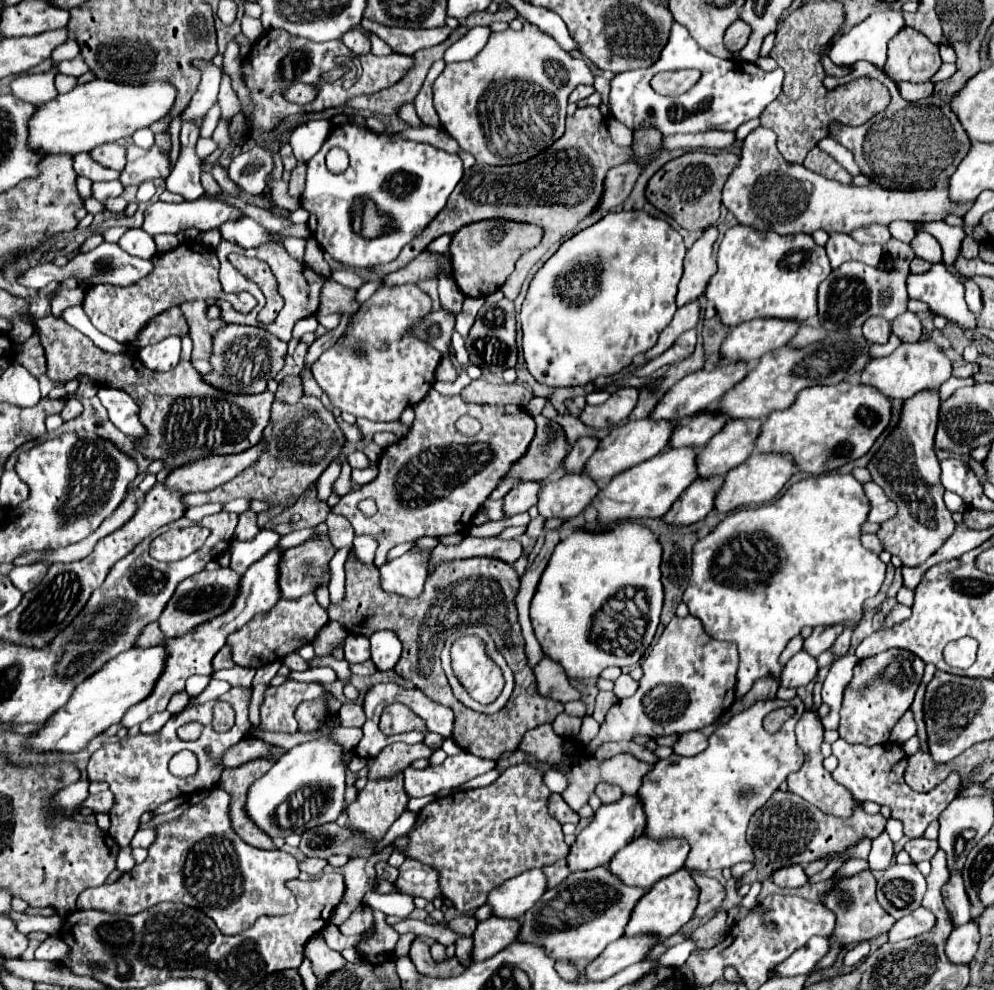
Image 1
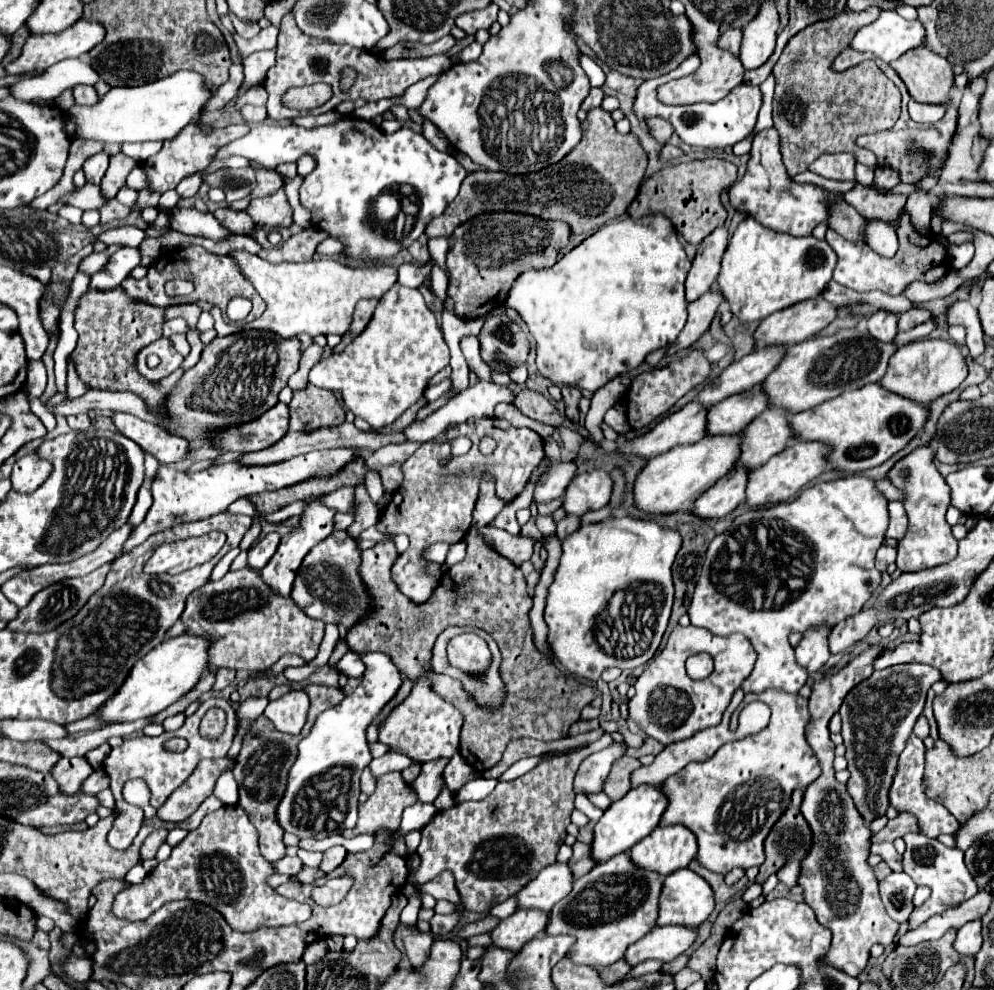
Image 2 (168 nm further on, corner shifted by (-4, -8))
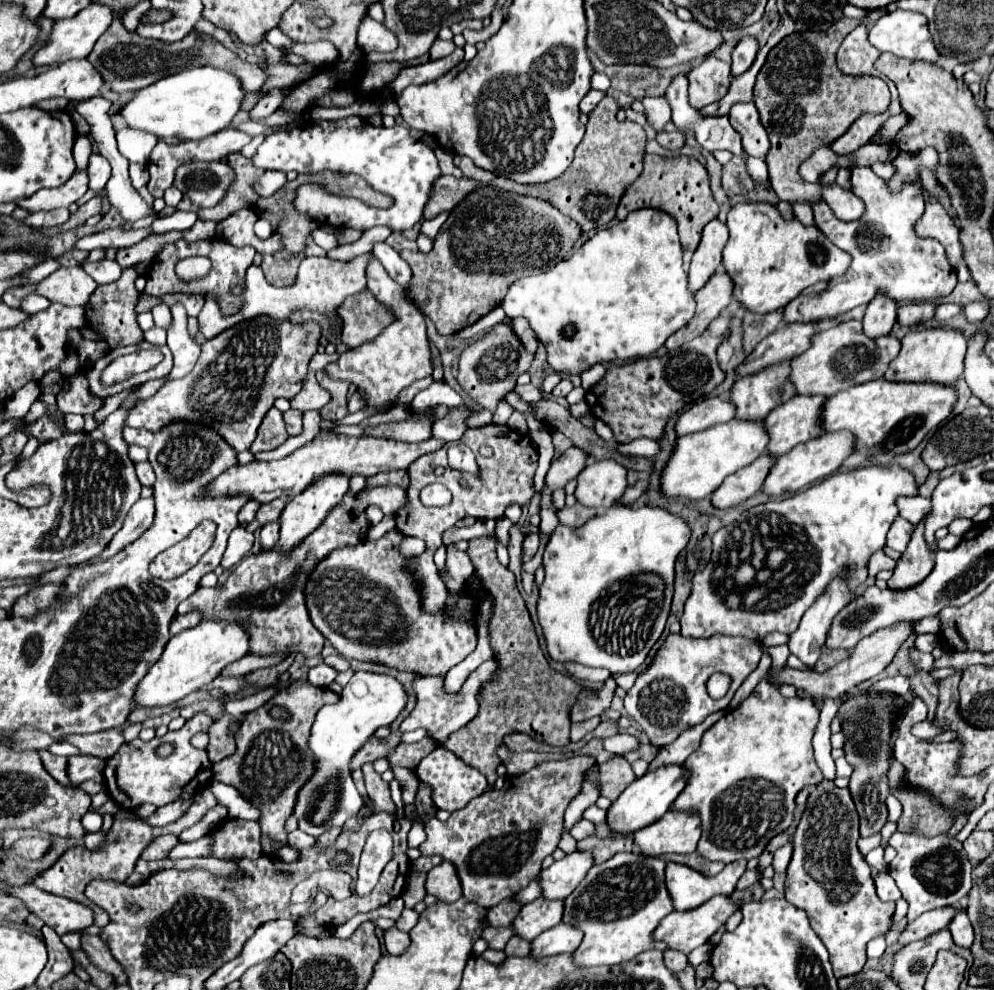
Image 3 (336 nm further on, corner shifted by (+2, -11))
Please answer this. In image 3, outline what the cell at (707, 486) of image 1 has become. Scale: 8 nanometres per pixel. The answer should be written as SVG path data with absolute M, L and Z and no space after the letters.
M763 453L751 465L739 469L739 473L733 473L731 477L727 477L727 481L723 481L723 485L719 485L719 489L715 489L715 493L711 495L713 507L731 509L741 505L751 495L755 495L761 489L773 463L775 463L775 457L771 459L767 453Z

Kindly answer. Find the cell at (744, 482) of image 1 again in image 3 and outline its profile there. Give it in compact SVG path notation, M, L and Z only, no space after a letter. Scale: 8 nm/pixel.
M847 431L823 433L823 435L819 435L819 437L815 437L815 439L807 441L807 443L799 443L789 453L777 457L777 461L771 467L761 491L765 495L773 495L773 497L783 495L783 493L795 493L799 489L803 489L803 487L807 487L807 485L835 473L841 467L843 459L849 457L851 453L853 453L853 437Z

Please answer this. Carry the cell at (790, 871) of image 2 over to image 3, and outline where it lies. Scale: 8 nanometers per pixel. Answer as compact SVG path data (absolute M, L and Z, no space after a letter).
M791 843L783 845L781 849L777 849L777 853L773 857L773 863L771 863L773 869L775 869L775 873L785 873L785 869L789 865L789 859L791 859L791 851L793 851L793 845Z

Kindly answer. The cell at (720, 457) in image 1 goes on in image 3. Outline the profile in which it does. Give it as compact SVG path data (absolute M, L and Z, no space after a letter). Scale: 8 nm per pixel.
M793 397L775 407L765 417L765 431L769 435L767 453L771 457L785 455L799 443L805 443L823 433L819 427L819 405L825 397Z

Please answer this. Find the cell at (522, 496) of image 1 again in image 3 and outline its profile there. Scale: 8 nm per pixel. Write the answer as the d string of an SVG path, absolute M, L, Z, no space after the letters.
M569 447L559 459L551 461L551 467L545 477L545 485L551 491L563 489L571 479L575 479L579 475L579 471L583 471L585 459L587 459L587 455L581 449Z

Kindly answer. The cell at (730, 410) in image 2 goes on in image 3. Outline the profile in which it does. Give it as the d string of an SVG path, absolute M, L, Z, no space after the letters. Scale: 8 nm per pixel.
M789 361L735 381L731 389L735 419L761 421L773 407L783 405L795 395L795 389L787 385L787 365Z

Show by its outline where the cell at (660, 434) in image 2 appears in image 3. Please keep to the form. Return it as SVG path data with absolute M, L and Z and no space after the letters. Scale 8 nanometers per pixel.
M727 395L709 397L699 403L693 403L679 415L675 423L675 433L681 437L695 431L705 431L713 425L731 421L733 415L735 415L735 407L731 405Z

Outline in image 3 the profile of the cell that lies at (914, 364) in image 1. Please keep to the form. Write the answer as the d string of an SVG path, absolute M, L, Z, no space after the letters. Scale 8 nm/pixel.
M933 327L933 329L913 329L901 339L901 351L891 361L885 379L897 383L937 383L937 385L953 385L965 367L965 351L967 341L961 333L949 327Z

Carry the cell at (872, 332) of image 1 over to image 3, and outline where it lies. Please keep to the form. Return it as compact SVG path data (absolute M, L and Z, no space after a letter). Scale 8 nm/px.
M875 297L875 301L869 303L867 313L863 317L863 331L867 333L867 337L877 339L889 335L895 321L897 321L895 301L887 297Z

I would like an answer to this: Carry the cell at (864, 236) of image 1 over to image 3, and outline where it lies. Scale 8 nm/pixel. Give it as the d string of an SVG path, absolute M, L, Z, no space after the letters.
M885 9L867 11L865 19L839 19L827 31L803 31L793 33L783 39L775 49L771 49L765 65L761 67L755 83L755 105L759 109L763 127L769 133L771 149L767 155L769 181L777 197L791 203L809 203L823 199L821 187L807 183L799 177L799 165L811 157L811 153L823 145L831 145L861 115L879 115L889 109L891 93L883 79L879 77L851 77L839 71L835 65L835 53L843 41L857 25L865 23L873 27Z

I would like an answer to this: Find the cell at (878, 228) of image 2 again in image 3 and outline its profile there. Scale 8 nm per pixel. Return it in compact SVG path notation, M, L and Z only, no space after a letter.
M837 183L833 187L823 187L823 199L831 207L837 219L841 221L855 221L859 215L865 213L865 203L855 193L843 191Z

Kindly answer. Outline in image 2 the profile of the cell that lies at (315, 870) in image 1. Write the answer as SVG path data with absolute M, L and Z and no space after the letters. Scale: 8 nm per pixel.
M285 856L282 859L272 863L276 874L287 874L296 876L302 869L303 863L300 858Z

